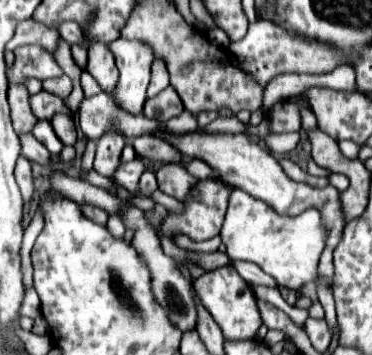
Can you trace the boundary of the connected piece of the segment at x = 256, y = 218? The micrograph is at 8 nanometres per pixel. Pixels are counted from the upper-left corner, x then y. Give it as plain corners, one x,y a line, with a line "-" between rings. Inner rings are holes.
230,186
230,206
220,238
226,246
226,254
232,260
254,262
280,286
294,290
314,280
326,240
326,230
322,228
320,216
314,210
306,210
296,218
278,216
266,202
238,190
236,186

